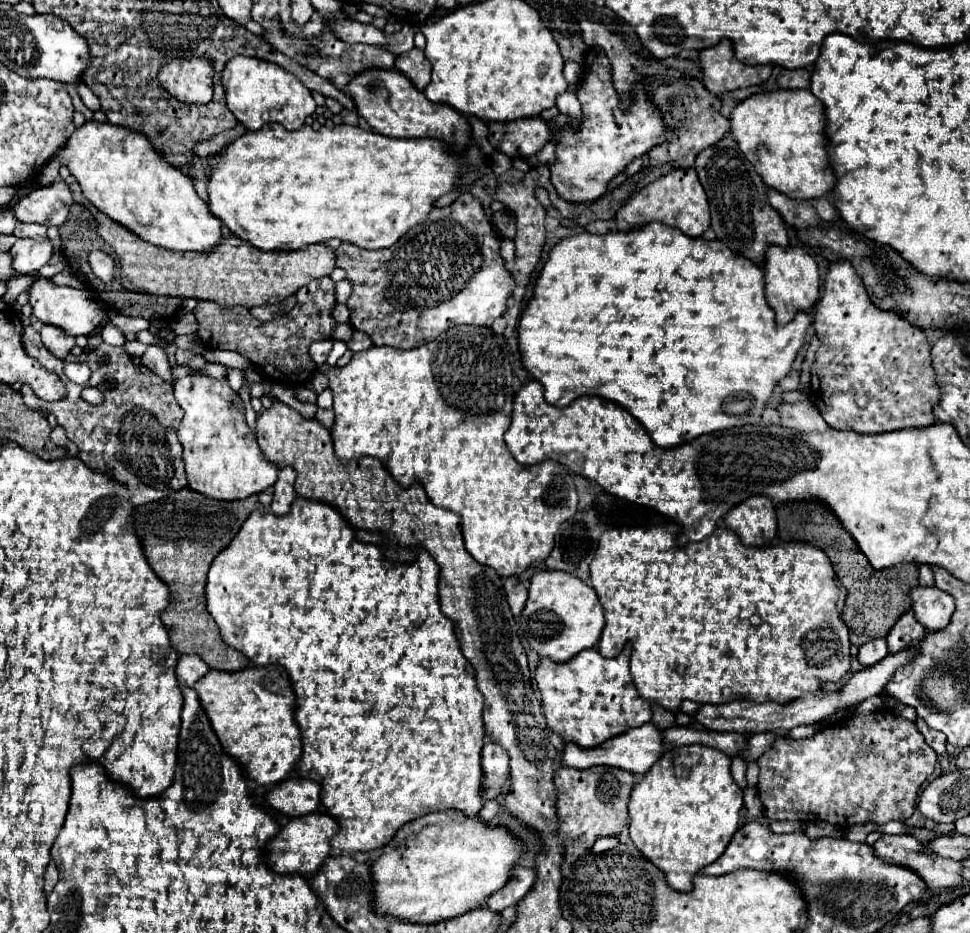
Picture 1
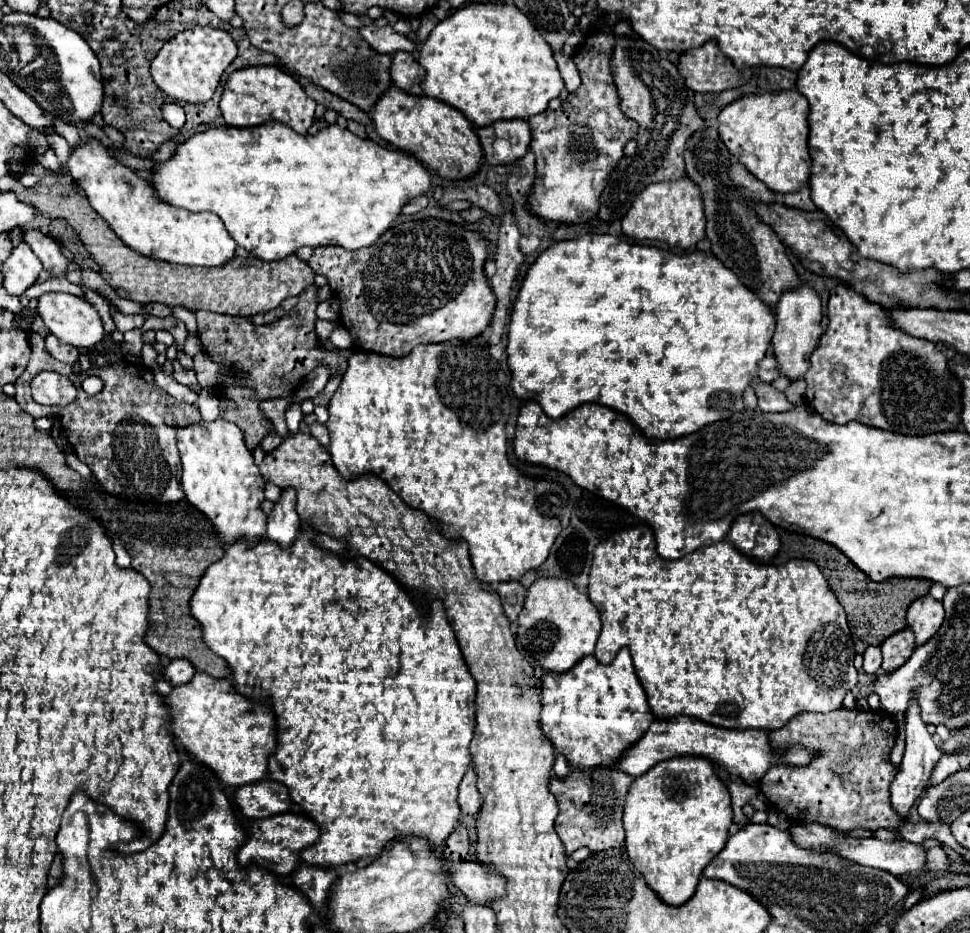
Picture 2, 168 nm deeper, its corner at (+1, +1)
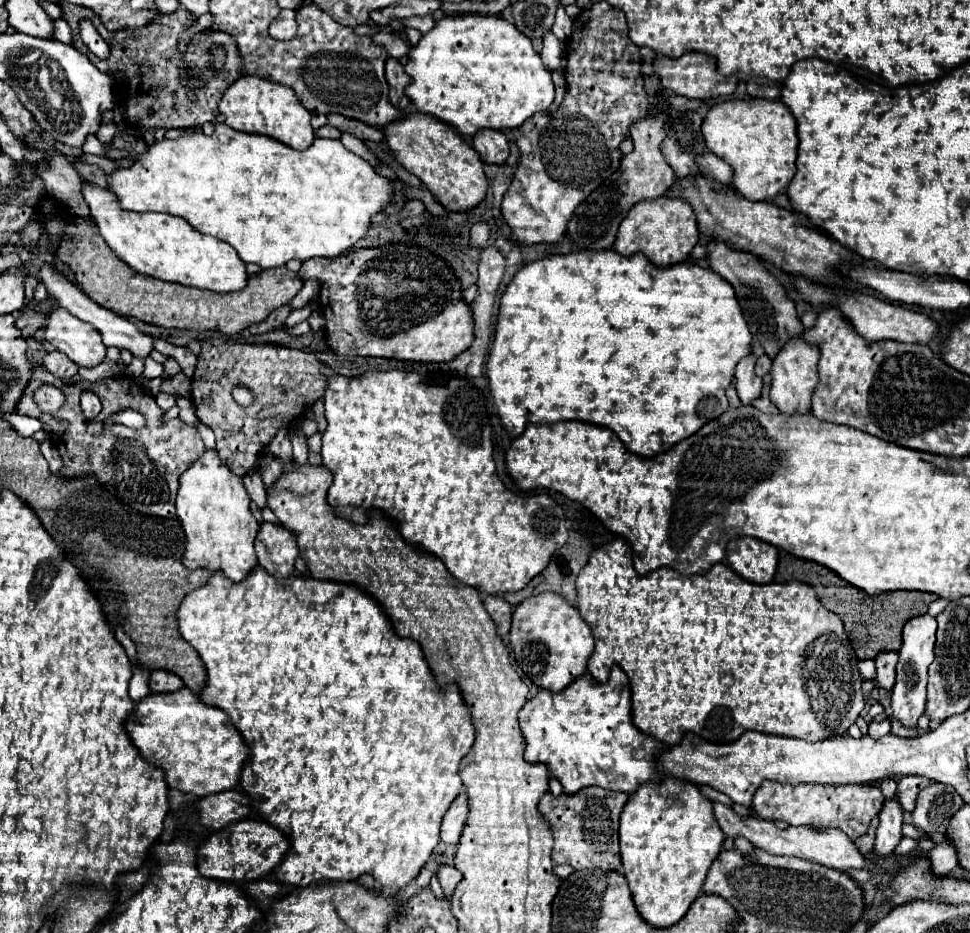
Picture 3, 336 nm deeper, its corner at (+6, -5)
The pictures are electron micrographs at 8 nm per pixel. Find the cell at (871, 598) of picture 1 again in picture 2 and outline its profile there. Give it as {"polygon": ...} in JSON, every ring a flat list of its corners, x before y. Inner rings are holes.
{"polygon":[[782,529,780,541,782,541,782,547,776,553,776,559,772,559,772,563,780,565,780,563,786,563,788,559,802,557,802,559,814,561,820,567,820,571,828,579,834,595,838,597,840,605,844,607,844,611,848,615,848,625,850,625,852,639,854,639,854,645,856,645,858,653,864,653,866,647,880,645,886,637,894,635,896,631,902,631,906,627,908,605,916,597,926,595,930,585,932,585,932,581,916,579,916,577,908,577,908,579,892,577,892,579,886,579,882,583,874,583,848,557,842,557,840,549,828,545,826,541,820,541,820,539,814,539,814,537,808,537,808,535,798,535,796,531,788,531,788,529]]}

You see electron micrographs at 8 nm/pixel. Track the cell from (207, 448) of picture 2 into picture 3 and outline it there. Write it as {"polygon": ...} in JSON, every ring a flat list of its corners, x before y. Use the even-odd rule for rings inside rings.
{"polygon":[[205,451,179,481,175,499,177,517,185,533,185,553,181,563,187,569,219,571,227,579,241,583,257,567,253,541,259,531,257,519,249,511,249,495,243,487,243,479,233,475,217,455,217,451]]}

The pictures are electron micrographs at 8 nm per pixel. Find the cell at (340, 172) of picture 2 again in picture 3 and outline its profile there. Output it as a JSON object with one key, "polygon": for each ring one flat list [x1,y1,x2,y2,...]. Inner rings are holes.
{"polygon":[[215,125,215,133,211,137,203,135,201,129,195,129,193,133,185,133,177,139,165,139,165,137,157,139,153,145,147,147,147,153,139,155,139,159,131,167,119,169,119,171,113,171,111,175,107,175,107,189,117,195,121,209,125,209,125,211,161,211,161,213,169,213,169,215,175,215,175,217,183,217,195,231,205,233,205,235,213,235,213,237,229,243,245,263,255,263,261,269,281,267,291,259,299,259,299,261,307,261,311,257,333,259,333,257,349,251,367,233,369,217,373,217,375,213,383,211,385,205,389,205,389,201,393,197,391,187,393,187,393,183,389,179,377,175,367,161,363,161,359,155,347,151,341,141,315,139,309,149,295,151,295,149,291,149,291,147,287,147,287,145,267,137,267,135,241,133,241,131,235,131,227,125]]}

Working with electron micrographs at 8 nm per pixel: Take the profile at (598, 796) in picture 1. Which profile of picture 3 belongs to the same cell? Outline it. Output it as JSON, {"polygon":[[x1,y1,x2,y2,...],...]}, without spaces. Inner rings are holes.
{"polygon":[[585,787,573,795,553,797,545,793,539,801,539,811,551,827,553,835,553,863,571,865,575,871,603,869,619,871,619,815,627,803,625,793,615,793,601,787]]}

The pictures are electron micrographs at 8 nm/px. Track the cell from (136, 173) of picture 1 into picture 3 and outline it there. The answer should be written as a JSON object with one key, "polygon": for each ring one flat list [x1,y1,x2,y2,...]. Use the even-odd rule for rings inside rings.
{"polygon":[[83,183,83,195,91,209,101,237,133,271,169,283,189,285,213,293,231,293,247,287,245,263,225,241,197,233,181,217,167,213,123,211,109,189]]}

